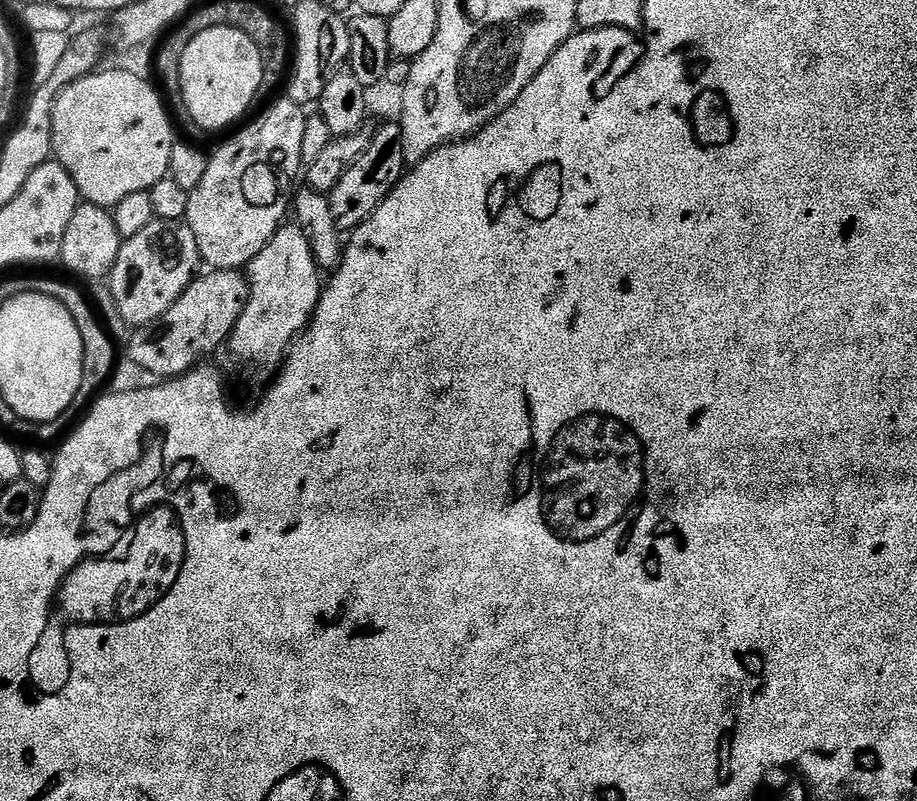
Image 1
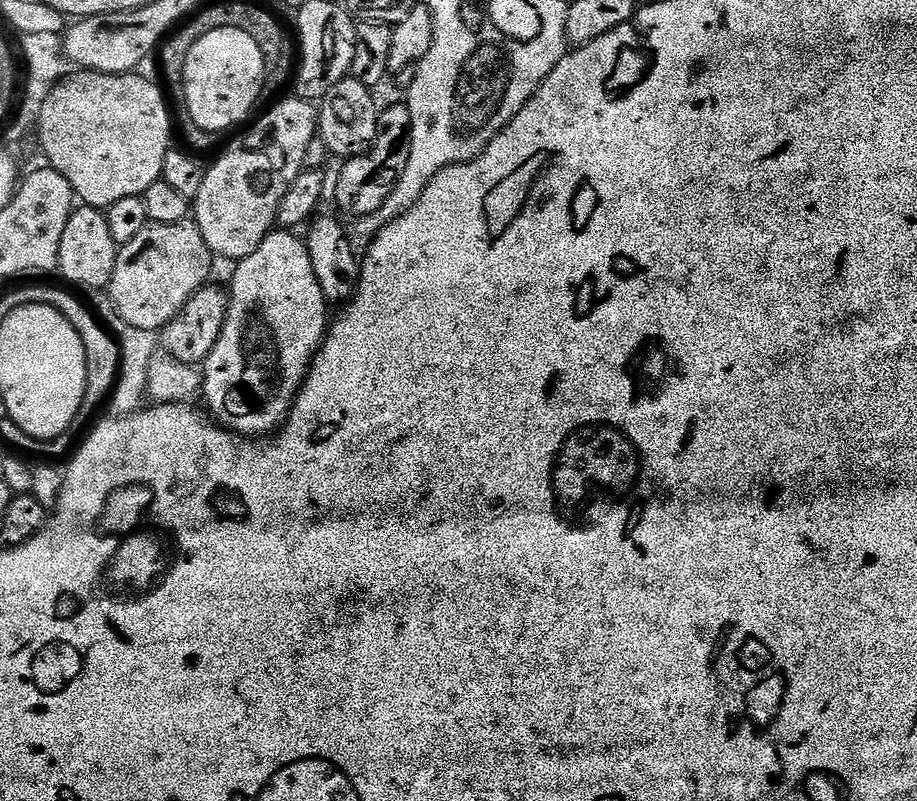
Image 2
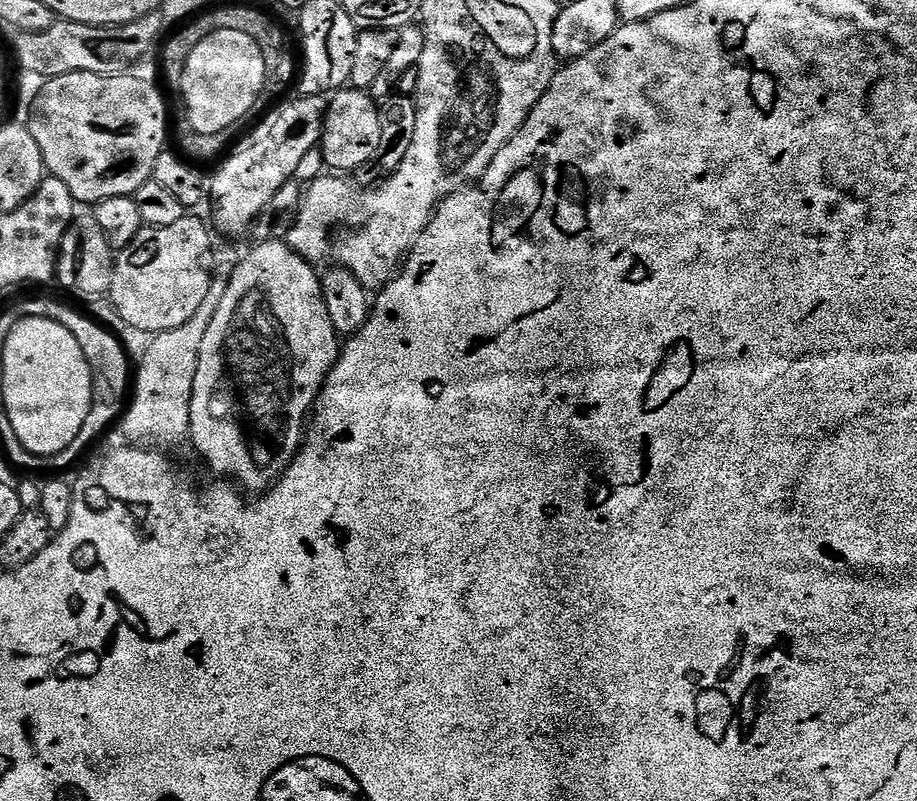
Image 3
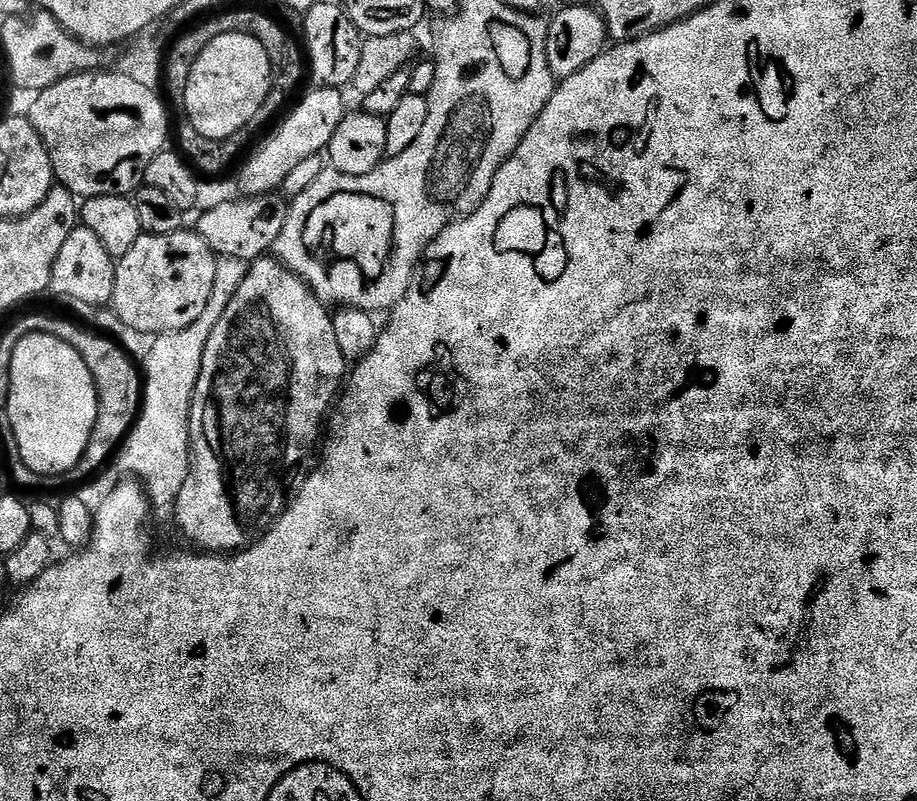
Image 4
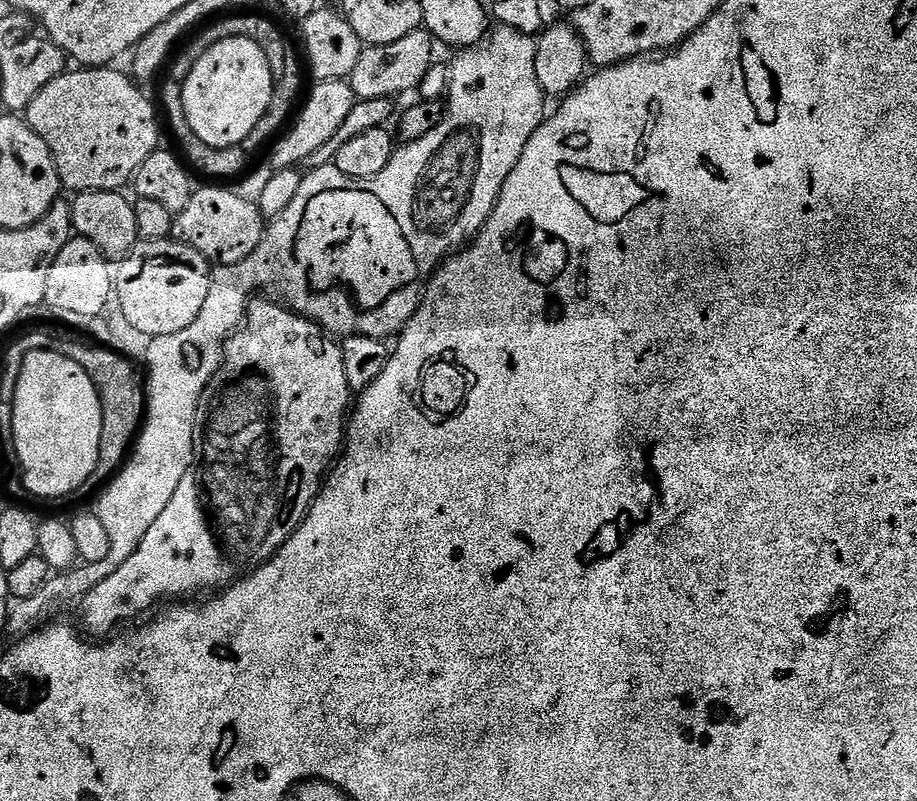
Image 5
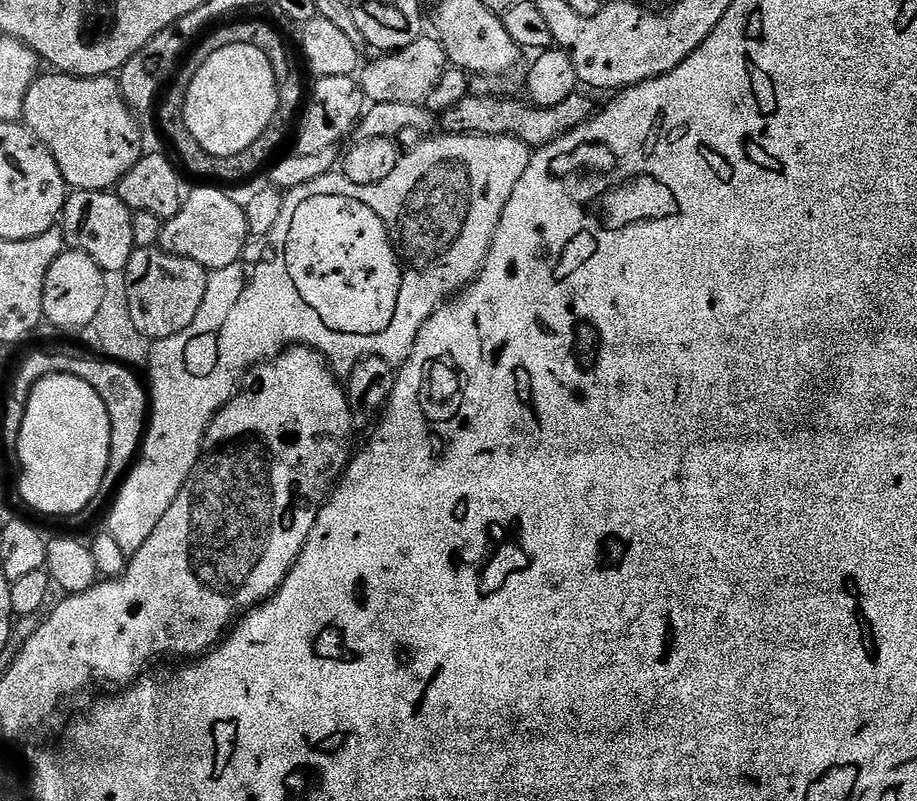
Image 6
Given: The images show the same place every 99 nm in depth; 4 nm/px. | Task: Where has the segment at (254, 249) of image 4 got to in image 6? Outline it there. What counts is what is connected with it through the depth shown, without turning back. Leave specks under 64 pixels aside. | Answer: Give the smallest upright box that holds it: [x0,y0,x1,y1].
[159,186,250,272]

